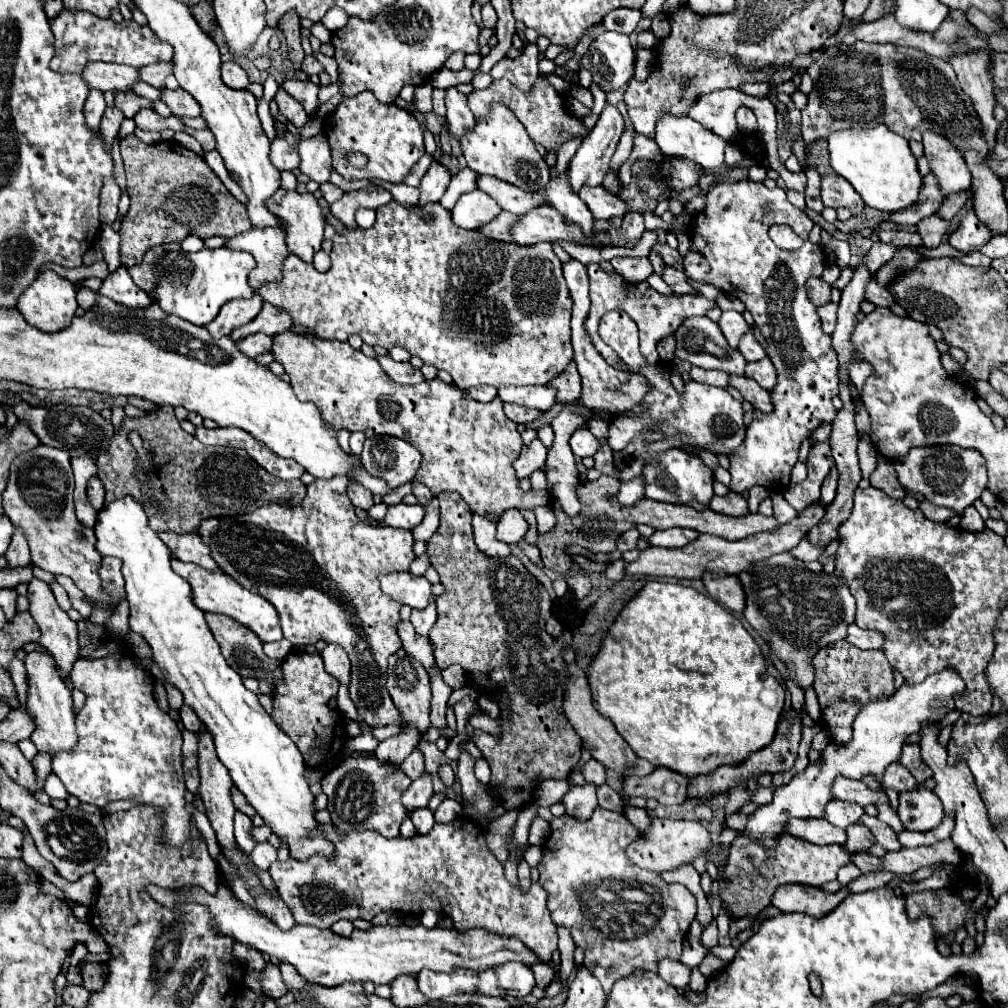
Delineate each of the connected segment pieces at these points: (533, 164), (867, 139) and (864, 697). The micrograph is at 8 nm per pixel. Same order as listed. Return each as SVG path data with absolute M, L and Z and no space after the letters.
M494 104L486 118L476 120L472 132L466 132L466 136L462 136L460 146L468 162L468 168L472 168L478 174L496 176L526 192L540 192L550 180L550 166L536 150L526 128L504 104Z
M880 124L880 126L868 128L868 130L840 130L840 132L834 132L834 134L828 136L828 144L830 144L830 164L832 164L832 168L854 186L854 190L862 196L866 206L892 214L892 212L906 210L908 206L918 202L918 194L920 194L920 188L924 184L924 178L918 172L916 158L910 152L908 142L900 134L888 130L884 124Z
M838 640L822 648L822 652L816 652L814 670L814 688L820 700L824 720L822 728L836 744L844 744L852 738L852 722L866 702L876 700L878 696L894 694L894 672L886 656L878 650L860 650L846 640Z

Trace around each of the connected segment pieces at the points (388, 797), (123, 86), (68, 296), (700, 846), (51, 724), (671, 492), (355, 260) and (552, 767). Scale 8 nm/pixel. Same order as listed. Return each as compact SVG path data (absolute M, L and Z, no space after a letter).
M376 756L344 758L336 768L328 770L322 778L322 790L328 796L328 812L332 824L340 830L374 830L386 838L396 838L400 822L408 816L400 796L410 786L406 774L392 764L380 762Z
M94 62L86 64L82 70L82 78L86 80L88 88L100 92L122 92L130 90L132 84L138 80L138 70L124 64L108 64L108 62Z
M54 270L42 272L18 300L18 310L22 312L26 322L42 332L60 332L68 328L70 320L76 314L76 308L76 286L70 280L58 276Z
M652 818L652 824L648 830L640 830L638 840L634 840L626 848L626 856L640 868L652 870L652 872L664 872L674 870L684 862L690 862L700 852L712 850L710 832L700 822L686 822L686 820L668 820L668 818Z
M38 648L26 654L24 666L28 676L26 712L30 712L30 718L34 720L34 726L36 726L30 740L36 744L40 752L56 754L58 750L70 750L78 740L76 726L74 726L74 712L72 712L72 694L56 674L54 658L46 654L46 648Z
M670 448L658 454L658 464L654 468L646 468L646 492L644 496L650 500L670 504L686 504L696 510L706 510L714 492L712 492L712 470L702 462L700 456L688 454L680 448Z
M390 202L382 208L376 208L376 222L372 228L344 228L344 234L334 236L334 248L330 252L332 266L328 272L318 272L314 266L298 260L298 256L290 254L284 260L284 276L278 284L264 284L258 294L262 300L284 308L290 312L294 318L294 324L304 324L308 326L316 336L328 338L328 340L340 340L346 342L350 334L358 334L366 344L370 346L382 346L386 350L394 346L402 346L408 350L412 356L416 354L418 358L424 360L424 364L432 364L438 370L446 370L452 374L454 384L458 388L472 388L472 386L482 386L490 384L494 388L502 386L526 386L526 384L546 384L554 376L562 374L566 366L572 362L572 344L571 344L571 314L573 301L569 294L566 281L563 276L562 262L556 258L552 252L550 242L538 242L534 246L520 246L512 242L498 242L490 240L486 236L480 236L478 230L462 230L454 226L450 210L442 208L442 204L424 204L424 206L402 206L398 202Z
M458 492L438 494L440 500L440 526L438 532L426 542L426 554L430 564L440 574L440 582L444 586L444 594L436 598L438 620L430 630L430 638L436 646L434 656L438 668L448 668L452 662L460 664L470 678L484 688L504 686L508 690L508 702L512 706L512 724L502 726L502 736L492 738L480 730L474 732L472 742L482 750L484 758L492 768L490 786L498 792L506 810L520 808L524 802L532 800L534 786L542 780L568 778L574 764L580 760L582 740L576 730L570 726L568 718L562 712L564 700L564 684L566 684L566 662L562 658L564 638L552 640L544 630L546 620L552 616L552 600L546 588L522 566L516 556L508 558L488 558L482 554L472 538L472 512L458 496Z

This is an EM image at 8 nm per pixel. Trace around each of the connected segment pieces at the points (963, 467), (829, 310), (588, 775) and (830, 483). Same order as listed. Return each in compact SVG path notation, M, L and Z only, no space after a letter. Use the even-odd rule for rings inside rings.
M960 446L912 448L908 456L896 462L896 472L902 486L908 488L910 492L920 492L926 496L926 500L938 506L954 508L958 512L962 512L976 498L980 498L988 482L984 456L972 448L960 448Z
M828 302L828 304L816 308L816 312L820 316L820 322L822 322L822 330L826 334L832 334L834 332L834 326L836 326L836 310L838 310L838 304L834 304L834 302Z
M588 760L582 768L582 774L588 782L592 782L596 786L602 786L606 782L606 768L596 760Z
M832 464L830 474L826 476L826 480L822 484L822 504L830 504L834 500L834 496L836 496L836 482L838 482L838 470Z

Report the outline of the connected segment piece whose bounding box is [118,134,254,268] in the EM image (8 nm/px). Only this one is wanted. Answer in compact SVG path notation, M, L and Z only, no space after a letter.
M134 134L120 142L120 152L126 168L126 190L130 196L128 214L120 224L120 262L130 268L142 262L148 248L182 242L194 234L202 240L210 236L232 238L248 232L254 226L242 206L220 182L220 178L208 168L204 158L184 148L176 140L162 140L156 144L144 144Z

